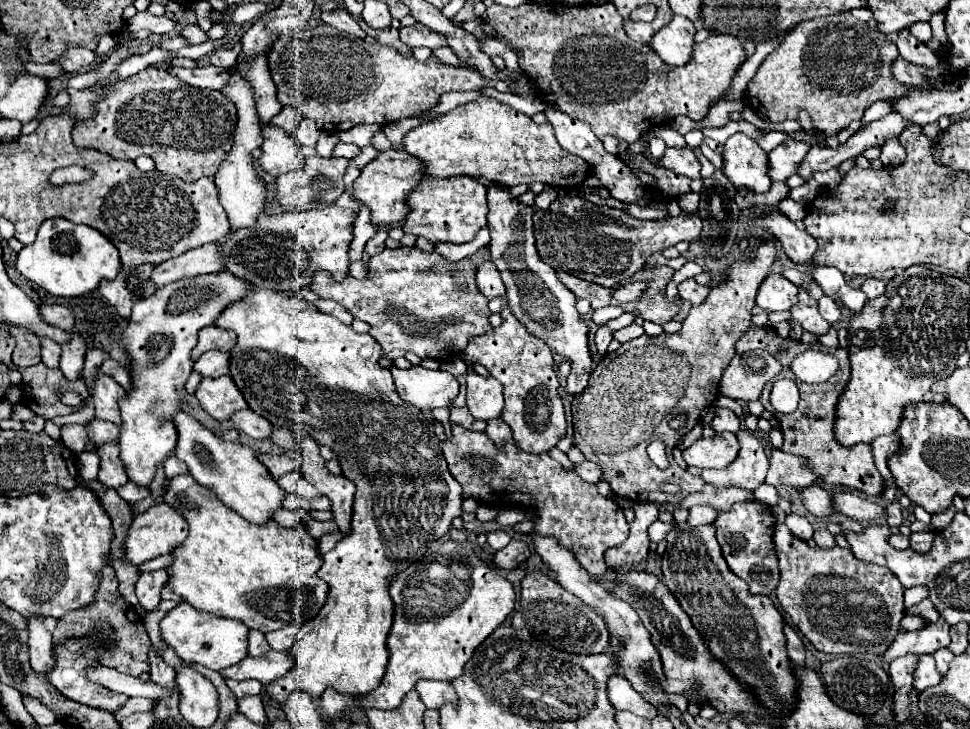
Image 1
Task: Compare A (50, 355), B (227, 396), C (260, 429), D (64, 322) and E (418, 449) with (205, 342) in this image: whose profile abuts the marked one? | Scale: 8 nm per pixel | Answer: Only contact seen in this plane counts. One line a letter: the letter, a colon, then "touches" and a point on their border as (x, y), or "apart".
A: apart
B: apart
C: apart
D: apart
E: touches (229, 330)

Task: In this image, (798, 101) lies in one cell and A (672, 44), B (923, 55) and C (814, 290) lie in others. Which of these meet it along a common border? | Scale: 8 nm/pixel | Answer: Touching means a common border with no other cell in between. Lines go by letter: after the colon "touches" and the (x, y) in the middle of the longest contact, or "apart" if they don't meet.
A: apart
B: touches (896, 46)
C: apart

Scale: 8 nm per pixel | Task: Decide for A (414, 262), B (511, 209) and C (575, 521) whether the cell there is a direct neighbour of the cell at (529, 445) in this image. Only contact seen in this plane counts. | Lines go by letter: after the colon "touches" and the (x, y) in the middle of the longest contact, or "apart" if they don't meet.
A: touches (478, 287)
B: touches (512, 310)
C: touches (525, 451)

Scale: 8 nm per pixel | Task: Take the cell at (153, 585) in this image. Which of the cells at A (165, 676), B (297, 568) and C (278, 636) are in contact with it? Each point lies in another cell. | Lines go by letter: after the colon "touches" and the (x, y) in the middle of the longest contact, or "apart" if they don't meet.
A: apart
B: touches (168, 579)
C: apart

